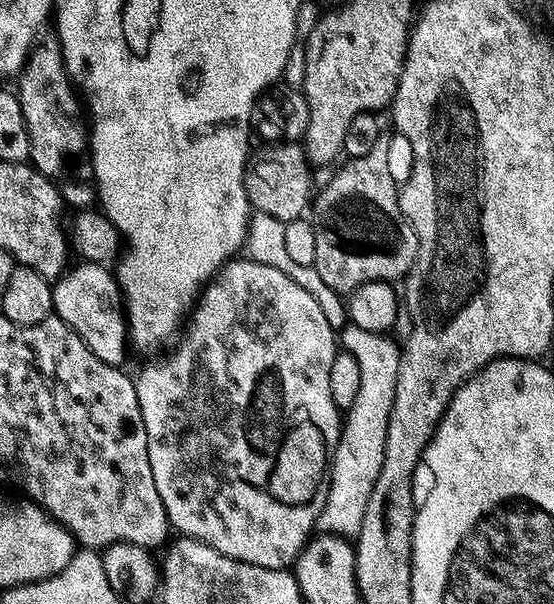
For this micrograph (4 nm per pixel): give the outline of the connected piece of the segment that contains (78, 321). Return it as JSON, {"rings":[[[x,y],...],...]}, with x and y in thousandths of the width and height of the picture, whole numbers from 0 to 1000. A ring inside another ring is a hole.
{"rings":[[[139,435],[96,472],[96,518],[134,545],[195,604],[224,606],[226,571],[229,578],[229,533],[222,510],[218,478],[209,457],[195,452],[190,439]],[[134,444],[134,445],[132,445]],[[132,445],[132,447],[130,447]]]}

